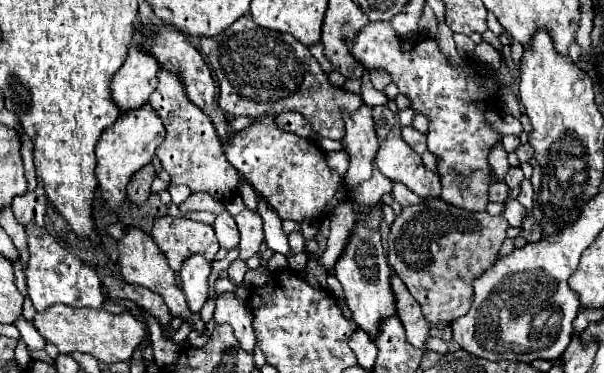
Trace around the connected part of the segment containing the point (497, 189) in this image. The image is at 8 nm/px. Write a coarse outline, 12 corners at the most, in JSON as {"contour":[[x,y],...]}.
{"contour":[[504,182],[490,186],[490,202],[504,204],[510,188]]}

